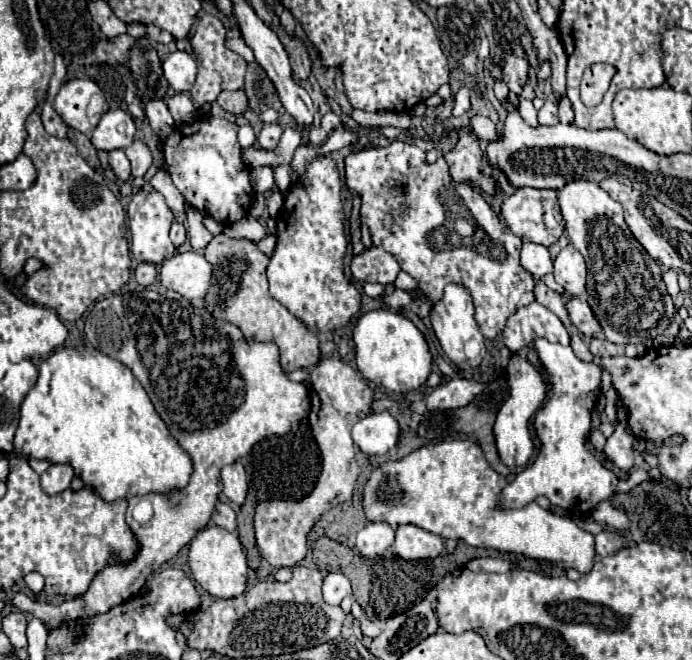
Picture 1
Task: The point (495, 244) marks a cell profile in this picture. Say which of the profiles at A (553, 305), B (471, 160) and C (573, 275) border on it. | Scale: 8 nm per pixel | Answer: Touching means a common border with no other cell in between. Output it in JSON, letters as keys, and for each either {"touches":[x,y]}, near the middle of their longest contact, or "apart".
{"A":{"touches":[533,291]},"B":{"touches":[456,181]},"C":"apart"}

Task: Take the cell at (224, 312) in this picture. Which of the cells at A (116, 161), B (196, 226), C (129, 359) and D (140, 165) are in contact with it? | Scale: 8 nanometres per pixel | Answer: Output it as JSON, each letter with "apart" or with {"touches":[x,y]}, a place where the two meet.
{"A":"apart","B":{"touches":[207,244]},"C":{"touches":[246,336]},"D":"apart"}

